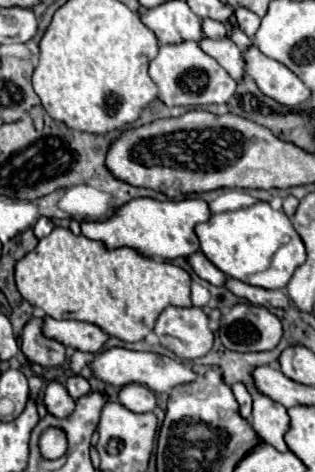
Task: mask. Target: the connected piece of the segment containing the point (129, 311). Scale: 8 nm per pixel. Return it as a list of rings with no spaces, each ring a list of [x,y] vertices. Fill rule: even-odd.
[[[54,228],[16,264],[22,298],[56,320],[82,320],[126,342],[144,340],[166,306],[192,306],[190,274],[170,262],[152,262],[130,248],[106,252],[102,244]]]

